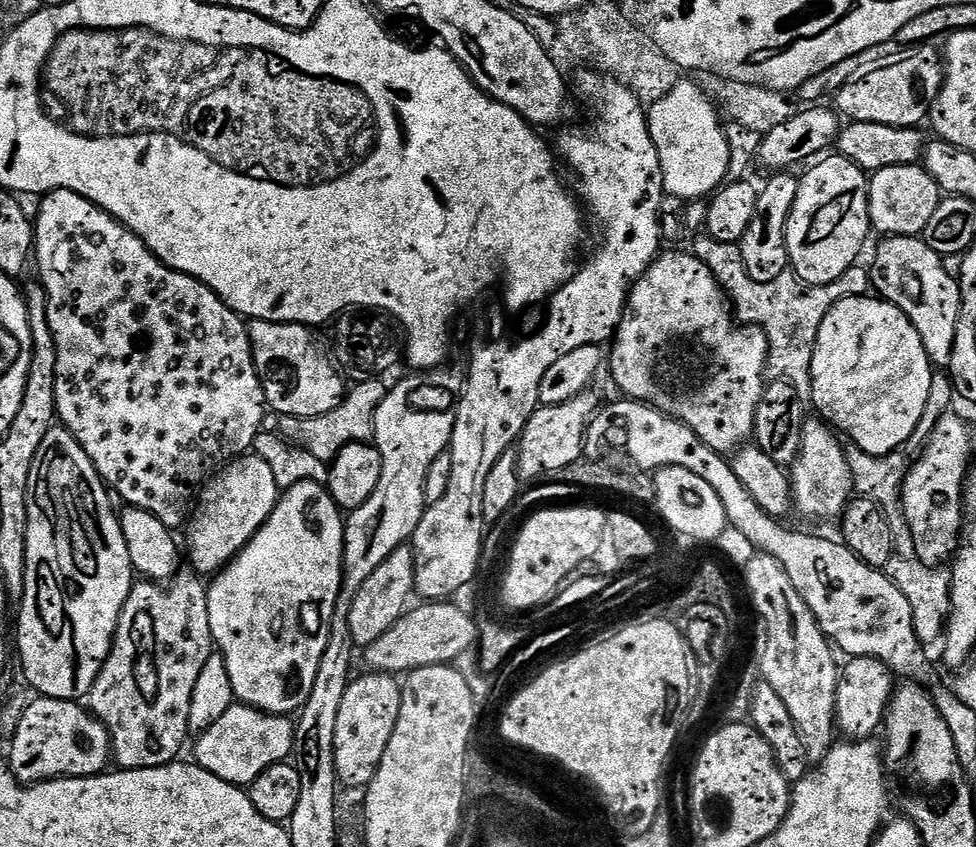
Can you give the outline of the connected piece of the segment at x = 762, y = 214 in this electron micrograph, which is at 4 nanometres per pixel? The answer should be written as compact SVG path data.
M772 174L765 184L760 188L758 206L754 210L754 219L751 220L746 234L739 242L740 257L744 263L744 268L754 278L754 282L774 282L776 278L782 278L784 271L790 268L788 263L788 247L786 246L786 226L790 218L790 210L794 210L794 198L798 198L799 179L792 174Z

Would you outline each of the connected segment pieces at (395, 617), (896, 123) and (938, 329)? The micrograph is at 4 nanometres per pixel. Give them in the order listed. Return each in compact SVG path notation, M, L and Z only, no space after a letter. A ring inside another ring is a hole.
M405 546L394 550L370 578L358 590L354 598L354 606L350 606L350 634L353 645L367 646L373 644L386 634L386 630L392 628L404 615L409 607L408 599L413 599L416 586L416 556L411 547ZM408 604L408 605L407 605Z
M920 46L909 51L902 62L891 66L878 66L870 74L851 80L834 97L834 108L841 117L852 122L874 122L882 126L895 128L914 128L929 119L930 109L944 84L944 69L939 51L927 52L927 47Z
M886 236L879 241L876 257L870 263L870 284L875 295L881 300L893 304L898 310L905 312L918 330L922 342L926 346L928 359L937 369L944 370L952 363L954 338L958 330L960 317L960 282L955 275L948 273L945 257L939 256L920 236Z

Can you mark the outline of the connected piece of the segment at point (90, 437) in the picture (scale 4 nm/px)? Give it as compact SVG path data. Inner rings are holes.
M61 188L47 193L41 200L44 201L40 204L40 213L34 216L34 264L40 267L38 280L48 295L48 321L56 351L56 414L59 423L67 432L74 434L82 450L86 450L90 462L94 462L100 479L117 497L120 495L125 500L125 505L154 514L158 522L170 529L183 529L197 489L225 464L245 455L265 427L264 391L252 361L248 325L203 282L166 267L129 228L98 205L76 192Z

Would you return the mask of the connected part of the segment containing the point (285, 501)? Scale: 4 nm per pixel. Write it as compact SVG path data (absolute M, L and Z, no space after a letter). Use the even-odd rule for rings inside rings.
M310 480L300 481L297 485L290 486L289 489L282 492L280 499L276 501L270 518L266 518L266 522L257 530L251 542L223 570L216 573L214 579L207 585L212 643L218 649L219 655L224 657L226 674L230 674L232 695L239 703L247 704L248 707L266 712L270 716L291 717L293 714L299 713L310 698L310 694L314 690L314 682L318 676L320 663L326 654L334 610L340 597L340 585L344 583L345 523L342 509L336 505L334 498L323 483Z

